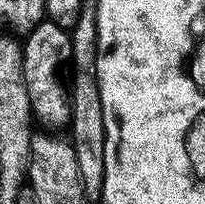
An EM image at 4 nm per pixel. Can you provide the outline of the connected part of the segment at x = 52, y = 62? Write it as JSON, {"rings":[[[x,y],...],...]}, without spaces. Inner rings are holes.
{"rings":[[[43,20],[36,29],[25,35],[22,47],[22,67],[24,68],[24,84],[28,88],[28,100],[30,101],[30,113],[35,119],[38,118],[46,126],[51,126],[51,131],[58,132],[61,128],[70,125],[70,96],[68,93],[67,79],[62,79],[62,65],[72,59],[72,40],[64,28]]]}

